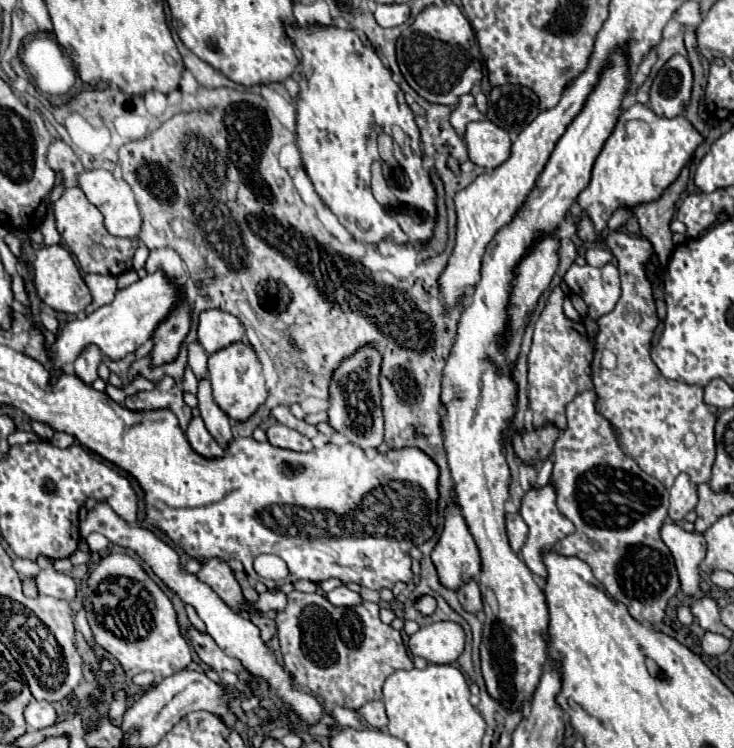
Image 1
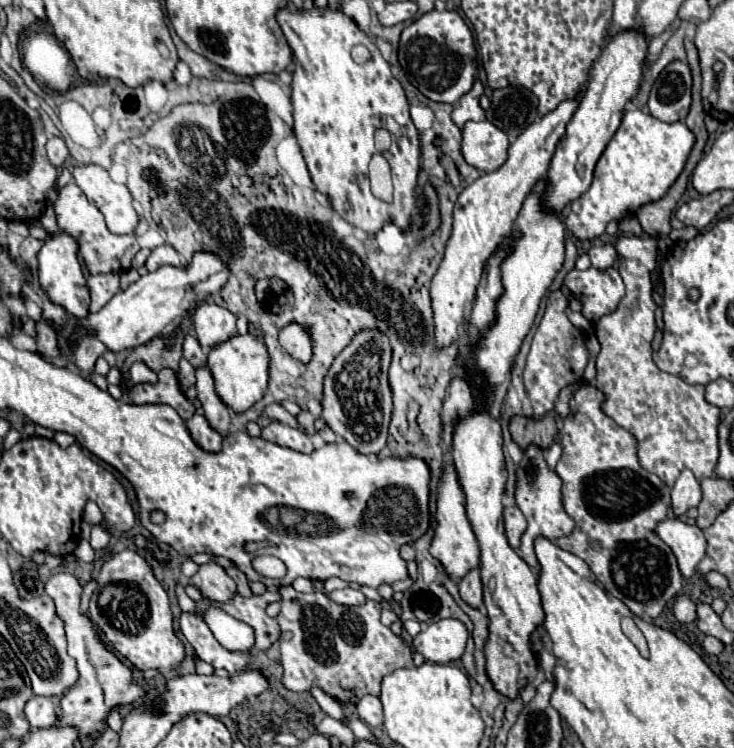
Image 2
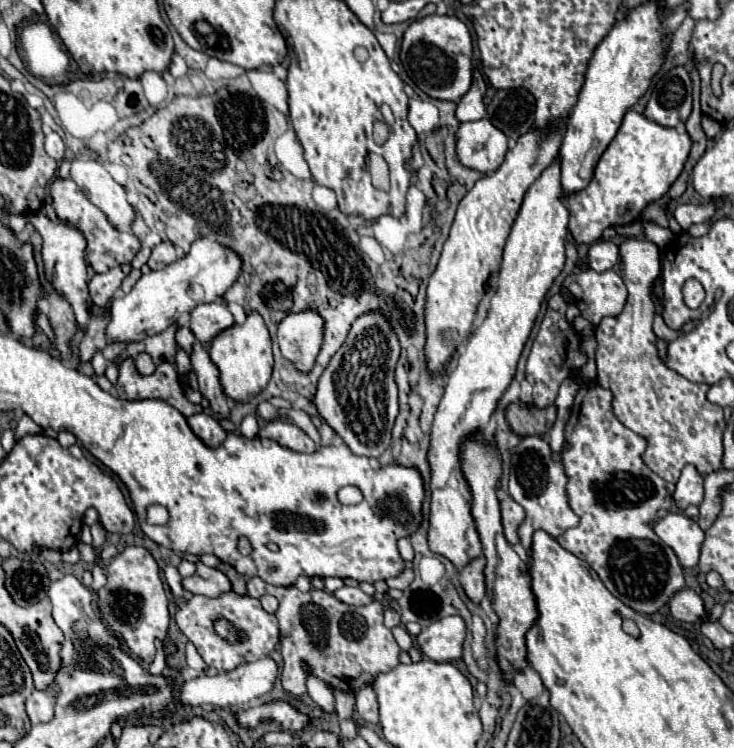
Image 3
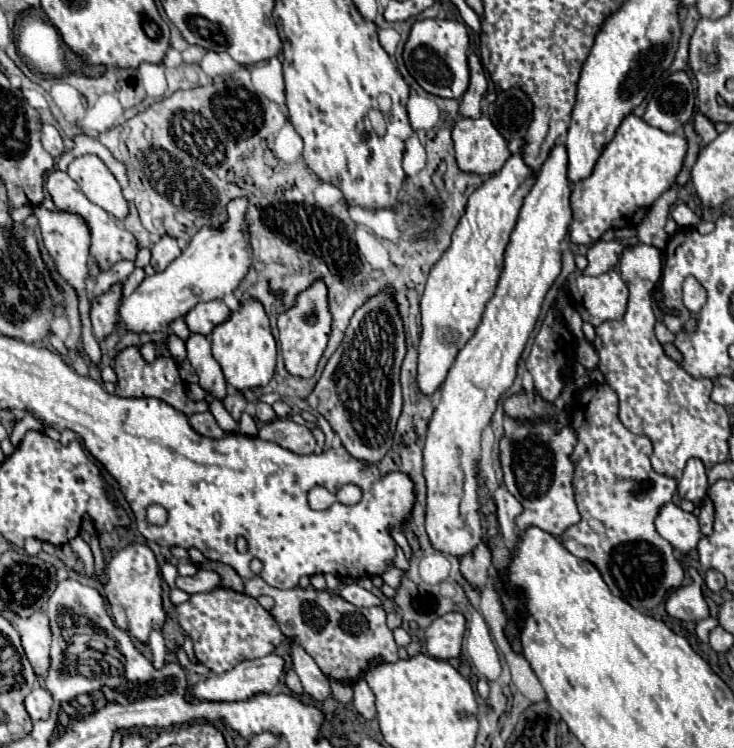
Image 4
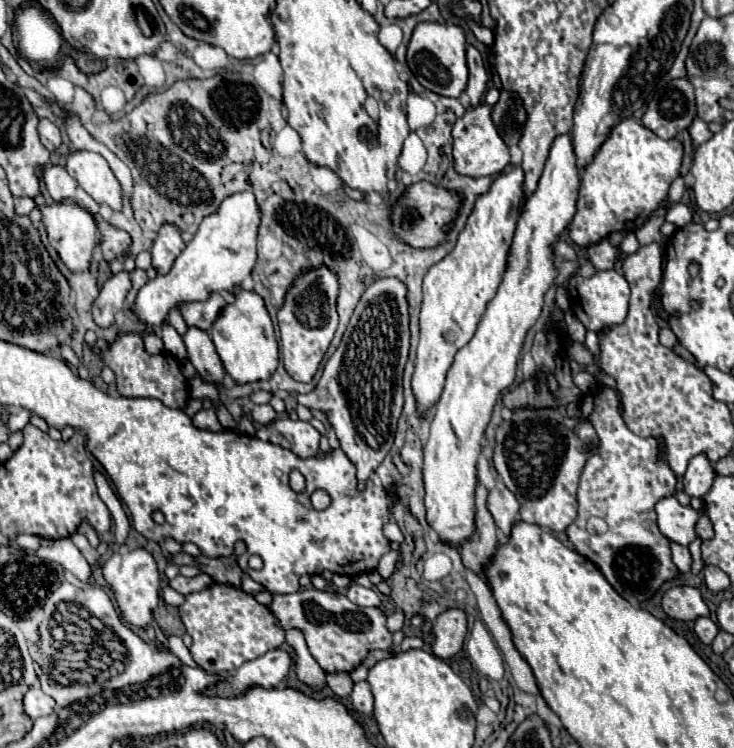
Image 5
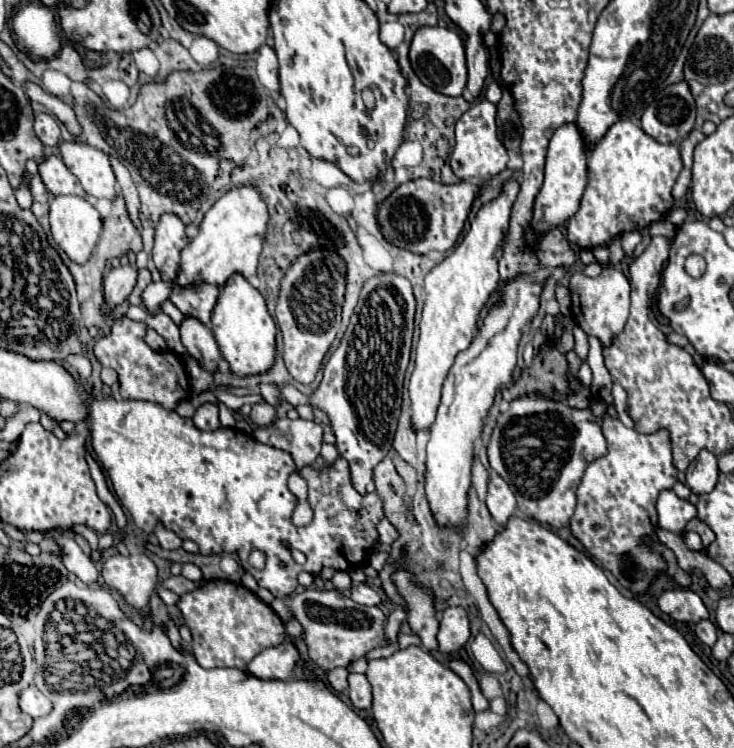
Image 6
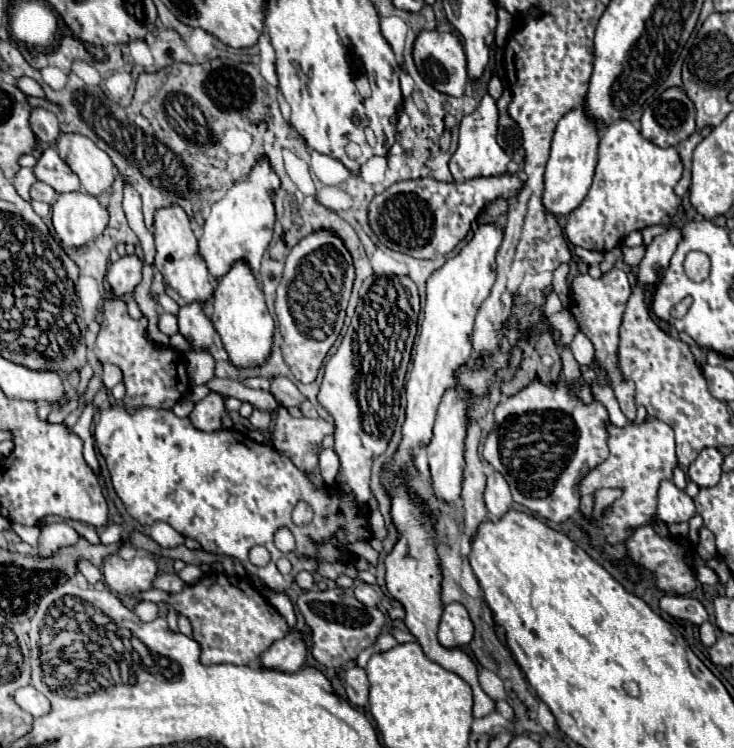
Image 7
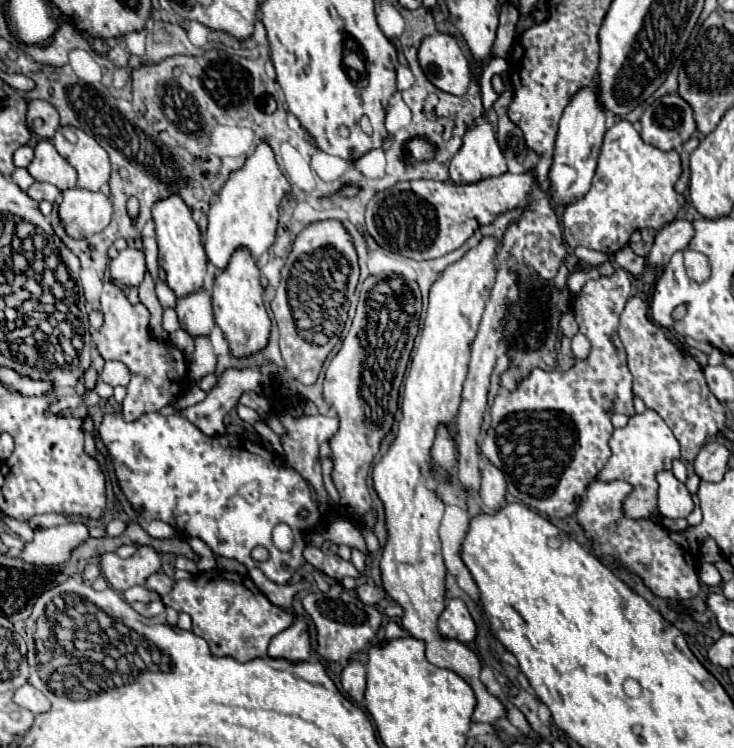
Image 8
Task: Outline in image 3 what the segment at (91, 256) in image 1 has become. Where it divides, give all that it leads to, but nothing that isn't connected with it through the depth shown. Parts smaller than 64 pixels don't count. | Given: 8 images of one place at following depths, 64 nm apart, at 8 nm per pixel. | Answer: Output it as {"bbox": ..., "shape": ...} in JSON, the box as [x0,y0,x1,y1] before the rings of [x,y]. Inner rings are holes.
{"bbox":[50,178,140,272],"shape":[[[56,178],[50,184],[50,194],[54,200],[54,210],[58,214],[58,218],[74,228],[78,228],[84,238],[86,238],[86,258],[92,264],[94,272],[108,272],[114,266],[120,264],[130,264],[132,258],[136,256],[136,252],[140,250],[140,240],[130,234],[130,232],[120,232],[116,228],[112,228],[112,224],[106,220],[104,212],[100,208],[96,208],[86,196],[84,192],[80,192],[80,188],[72,182],[72,180],[62,180]]]}

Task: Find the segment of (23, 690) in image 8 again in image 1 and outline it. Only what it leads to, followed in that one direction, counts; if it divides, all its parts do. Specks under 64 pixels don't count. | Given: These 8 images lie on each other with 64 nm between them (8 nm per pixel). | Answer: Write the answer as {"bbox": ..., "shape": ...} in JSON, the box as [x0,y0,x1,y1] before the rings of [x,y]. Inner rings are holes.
{"bbox":[24,700,56,730],"shape":[[[32,700],[26,710],[24,710],[24,716],[26,716],[26,722],[30,728],[34,730],[42,730],[42,728],[48,728],[56,722],[56,710],[52,704],[48,702],[38,702],[38,700]]]}

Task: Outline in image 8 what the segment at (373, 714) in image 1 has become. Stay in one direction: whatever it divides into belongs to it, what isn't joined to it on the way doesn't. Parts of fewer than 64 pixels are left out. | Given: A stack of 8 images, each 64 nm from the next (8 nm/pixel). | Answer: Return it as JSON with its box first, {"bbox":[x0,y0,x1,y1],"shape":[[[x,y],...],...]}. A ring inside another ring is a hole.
{"bbox":[342,660,366,700],"shape":[[[352,660],[342,670],[342,688],[344,692],[354,700],[364,700],[364,688],[366,688],[366,668],[360,660]]]}

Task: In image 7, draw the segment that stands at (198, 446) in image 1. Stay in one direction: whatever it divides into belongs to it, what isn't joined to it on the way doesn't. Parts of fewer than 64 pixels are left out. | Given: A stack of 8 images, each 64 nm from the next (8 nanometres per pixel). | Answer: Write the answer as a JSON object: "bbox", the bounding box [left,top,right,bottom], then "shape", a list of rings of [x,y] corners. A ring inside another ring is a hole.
{"bbox":[190,394,226,432],"shape":[[[208,394],[204,400],[200,400],[192,414],[190,414],[190,420],[192,424],[198,428],[198,430],[204,430],[204,432],[214,432],[214,430],[220,430],[222,428],[222,416],[224,416],[226,408],[224,408],[224,396],[222,394]]]}

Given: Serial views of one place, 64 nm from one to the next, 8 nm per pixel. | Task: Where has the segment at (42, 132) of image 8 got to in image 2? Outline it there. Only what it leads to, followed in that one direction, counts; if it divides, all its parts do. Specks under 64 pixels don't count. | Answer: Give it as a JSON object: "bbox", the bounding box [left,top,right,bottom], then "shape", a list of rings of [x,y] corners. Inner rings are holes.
{"bbox":[46,136,74,168],"shape":[[[50,136],[50,138],[48,138],[48,144],[46,144],[46,152],[48,152],[48,160],[50,160],[56,168],[74,166],[74,160],[70,158],[70,150],[66,148],[66,144],[64,144],[62,138]]]}

